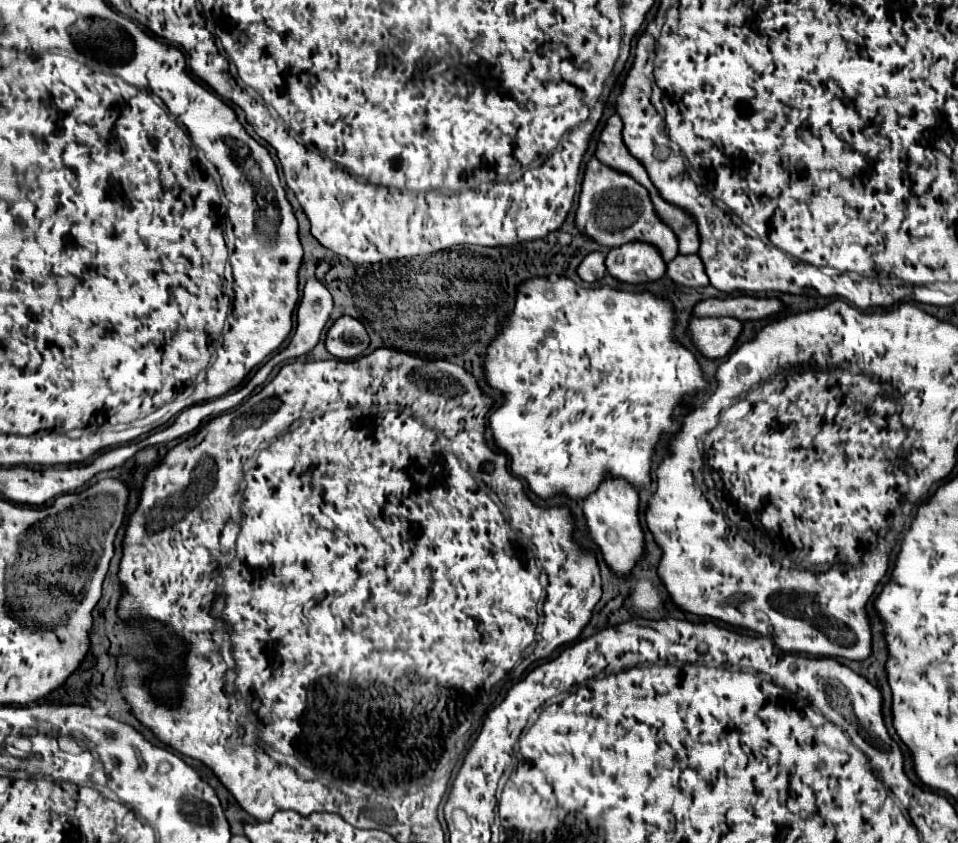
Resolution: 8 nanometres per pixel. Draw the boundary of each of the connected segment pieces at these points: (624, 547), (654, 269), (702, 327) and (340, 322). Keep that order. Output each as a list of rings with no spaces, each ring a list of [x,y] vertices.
[[[606,478],[602,486],[590,498],[584,498],[586,526],[592,540],[600,546],[602,556],[610,568],[618,574],[626,574],[634,568],[634,562],[640,560],[644,552],[644,532],[638,520],[638,492],[624,478]]]
[[[628,242],[616,250],[608,250],[606,270],[618,282],[636,286],[660,280],[666,274],[666,264],[652,244]]]
[[[692,318],[688,324],[692,346],[708,360],[724,358],[740,332],[742,322],[736,318]]]
[[[340,316],[326,332],[324,346],[338,360],[352,360],[360,356],[370,344],[366,328],[352,316]]]

